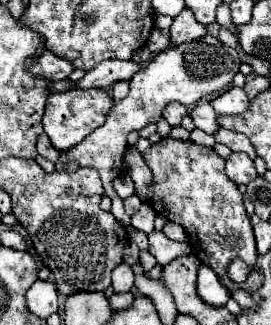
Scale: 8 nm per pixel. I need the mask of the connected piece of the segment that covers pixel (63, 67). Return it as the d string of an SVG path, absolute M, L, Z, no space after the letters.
M44 50L38 58L30 58L26 62L26 70L38 78L46 78L46 80L64 80L68 78L68 74L72 74L72 64L64 58L54 56L52 52Z

